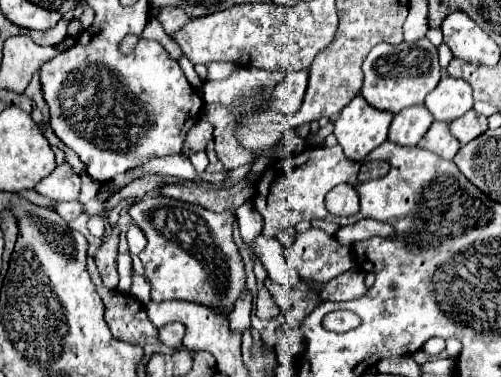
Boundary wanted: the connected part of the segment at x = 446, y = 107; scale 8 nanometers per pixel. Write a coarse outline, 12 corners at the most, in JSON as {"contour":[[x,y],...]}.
{"contour":[[442,78],[424,100],[434,120],[456,120],[472,104],[464,80]]}

